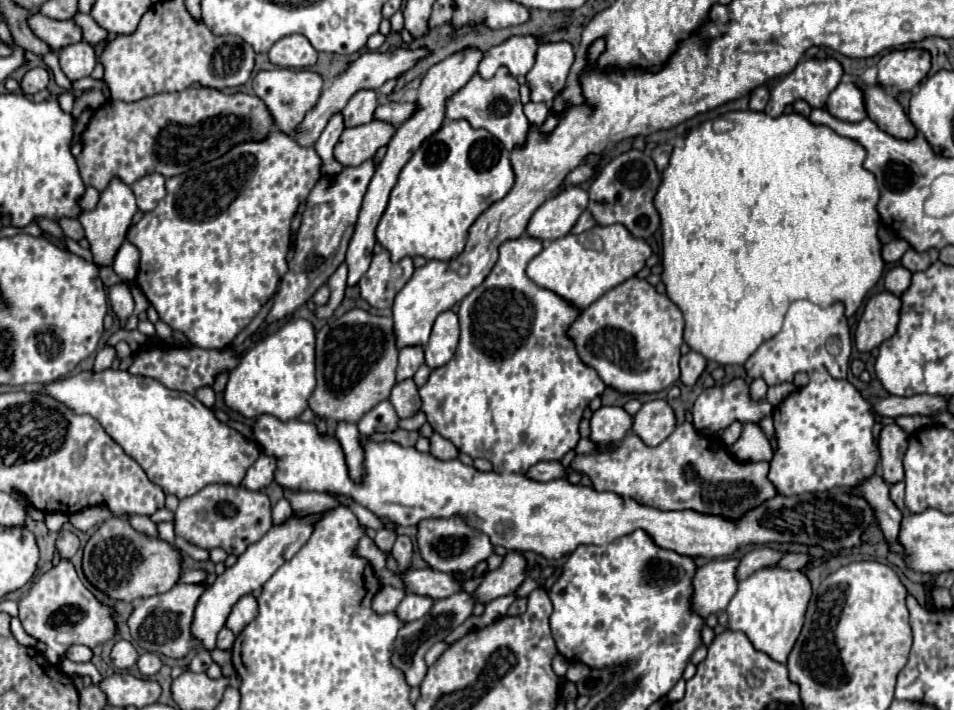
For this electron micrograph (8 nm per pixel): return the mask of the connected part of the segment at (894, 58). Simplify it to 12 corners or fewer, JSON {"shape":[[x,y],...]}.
{"shape":[[894,50],[878,84],[910,92],[930,70],[926,50]]}

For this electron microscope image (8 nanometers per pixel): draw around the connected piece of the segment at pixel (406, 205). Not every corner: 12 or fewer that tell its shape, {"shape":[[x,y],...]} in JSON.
{"shape":[[446,122],[398,174],[376,240],[450,260],[514,184],[488,130]]}

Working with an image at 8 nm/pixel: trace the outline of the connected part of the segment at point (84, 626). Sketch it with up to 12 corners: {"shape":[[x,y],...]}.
{"shape":[[68,560],[18,602],[26,634],[46,658],[104,644],[112,610]]}

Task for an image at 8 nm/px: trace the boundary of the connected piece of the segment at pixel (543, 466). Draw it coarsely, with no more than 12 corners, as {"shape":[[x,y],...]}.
{"shape":[[538,462],[524,476],[548,482],[562,478],[560,462]]}

